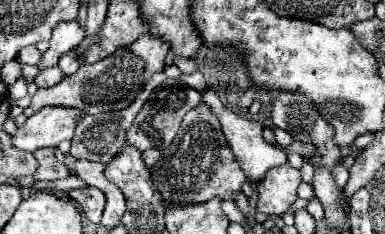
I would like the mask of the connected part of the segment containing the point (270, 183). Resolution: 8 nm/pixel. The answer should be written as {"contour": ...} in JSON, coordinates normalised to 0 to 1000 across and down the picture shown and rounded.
{"contour":[[[758,709],[701,718],[670,778],[670,897],[696,923],[727,923],[769,863],[779,735]]]}

